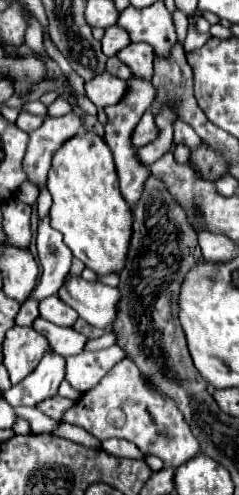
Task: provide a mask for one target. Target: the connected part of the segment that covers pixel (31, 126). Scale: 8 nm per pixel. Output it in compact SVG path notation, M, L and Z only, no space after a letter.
M20 110L18 118L16 118L16 126L18 126L20 130L28 132L28 134L30 134L32 130L36 130L42 122L44 122L44 118L42 118L42 116L34 116L34 114L24 112L24 110Z

